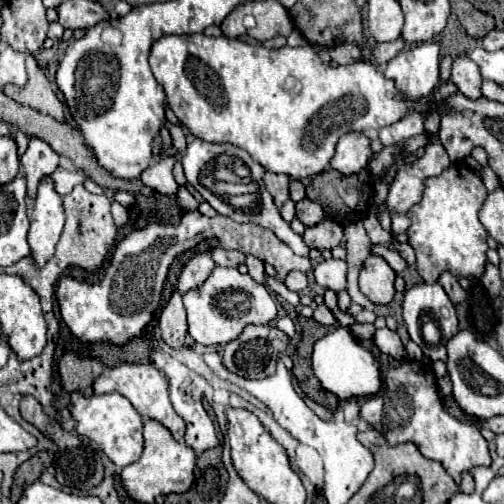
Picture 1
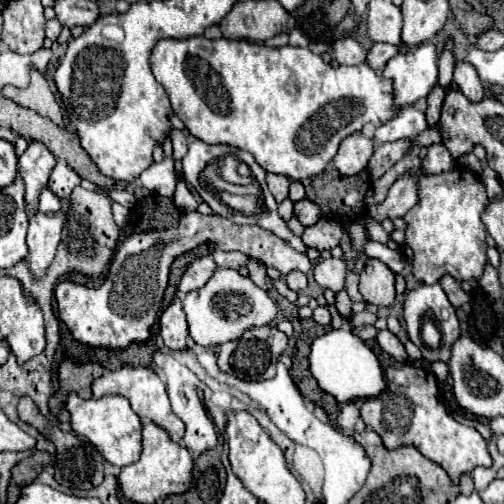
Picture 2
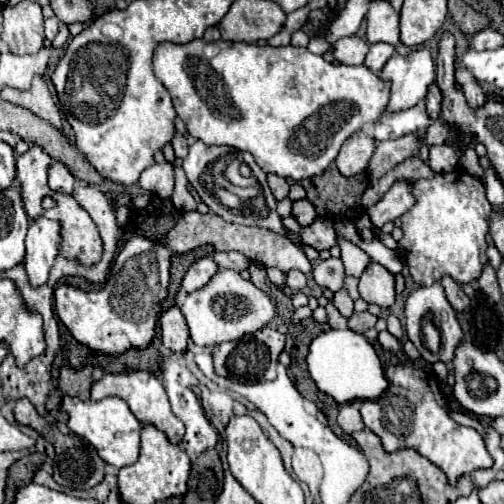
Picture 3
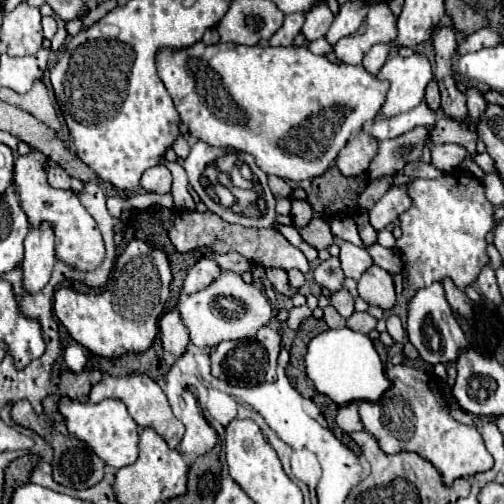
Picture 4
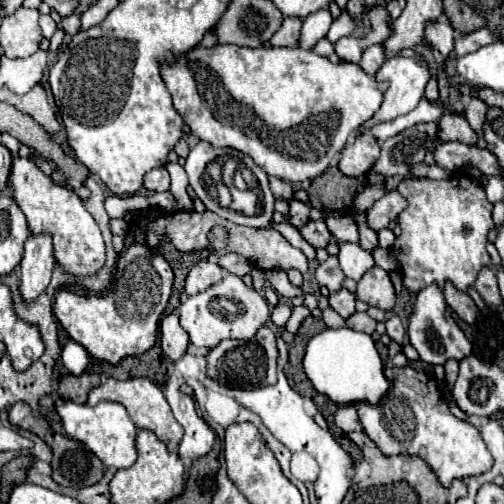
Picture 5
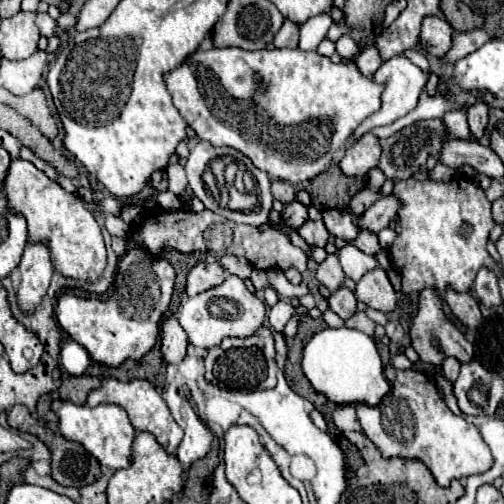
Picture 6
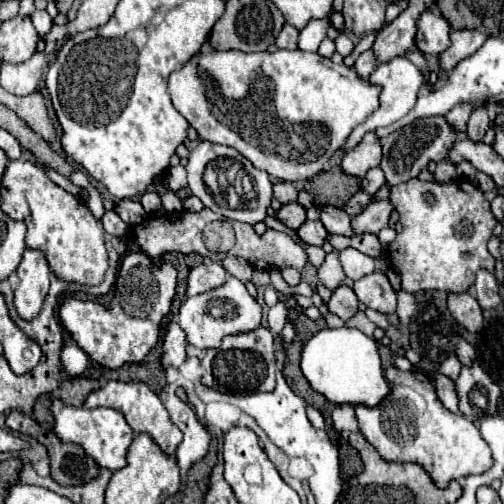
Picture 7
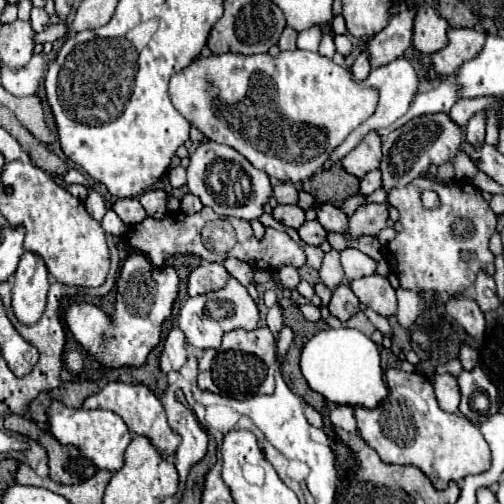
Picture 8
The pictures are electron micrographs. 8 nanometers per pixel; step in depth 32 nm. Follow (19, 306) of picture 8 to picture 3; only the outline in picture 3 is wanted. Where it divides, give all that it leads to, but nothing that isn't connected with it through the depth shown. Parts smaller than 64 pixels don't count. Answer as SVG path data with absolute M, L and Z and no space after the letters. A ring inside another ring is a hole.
M40 218L30 222L28 236L26 236L26 256L24 268L28 274L28 282L32 288L38 288L48 282L50 268L58 254L58 222Z

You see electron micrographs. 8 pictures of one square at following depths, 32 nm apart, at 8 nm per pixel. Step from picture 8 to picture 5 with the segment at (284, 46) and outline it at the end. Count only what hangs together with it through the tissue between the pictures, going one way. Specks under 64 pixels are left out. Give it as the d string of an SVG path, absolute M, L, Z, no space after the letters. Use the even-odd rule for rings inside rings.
M286 18L282 28L272 36L272 46L286 46L286 48L294 48L298 44L300 38L300 26L302 20L300 18Z

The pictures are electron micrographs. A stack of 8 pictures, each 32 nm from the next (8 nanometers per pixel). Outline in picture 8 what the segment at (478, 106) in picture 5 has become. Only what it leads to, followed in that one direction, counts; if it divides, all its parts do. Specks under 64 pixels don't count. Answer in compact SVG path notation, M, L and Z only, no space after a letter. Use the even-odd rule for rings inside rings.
M484 112L474 114L470 118L470 122L466 124L466 140L472 148L482 148L484 144L484 130L486 130L486 122L484 122Z

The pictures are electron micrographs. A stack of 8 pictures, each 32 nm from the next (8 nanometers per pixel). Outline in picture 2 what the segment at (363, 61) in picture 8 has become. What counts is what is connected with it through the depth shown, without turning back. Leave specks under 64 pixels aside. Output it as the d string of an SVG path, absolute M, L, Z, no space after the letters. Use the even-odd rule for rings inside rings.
M374 44L366 56L366 64L370 68L376 68L376 72L380 72L386 66L386 62L396 54L398 54L398 48L392 44Z

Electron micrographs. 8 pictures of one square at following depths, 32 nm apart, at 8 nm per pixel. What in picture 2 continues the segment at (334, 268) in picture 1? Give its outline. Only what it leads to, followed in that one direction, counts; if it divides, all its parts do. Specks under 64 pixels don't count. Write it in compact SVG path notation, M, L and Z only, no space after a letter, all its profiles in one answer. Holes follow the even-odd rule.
M328 258L328 260L320 260L314 266L314 280L322 288L340 292L344 288L344 278L346 278L346 266L342 266L342 260Z

